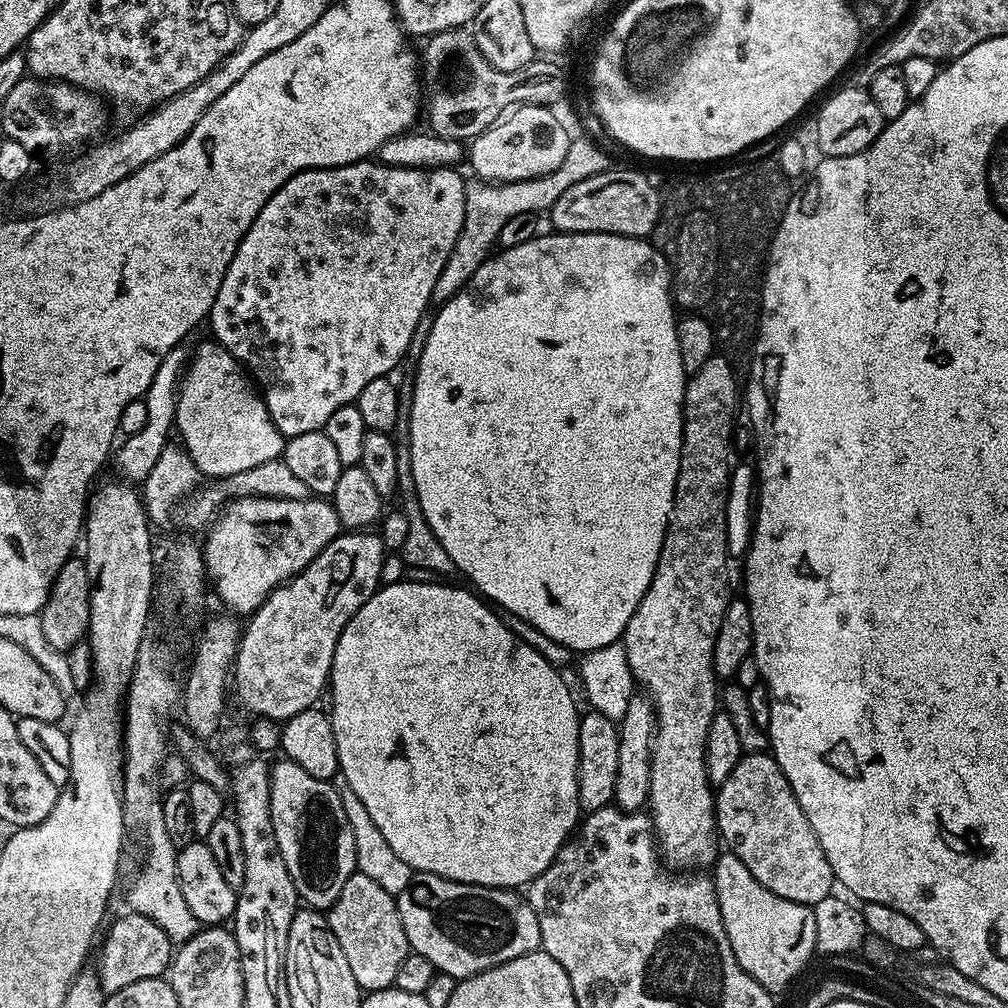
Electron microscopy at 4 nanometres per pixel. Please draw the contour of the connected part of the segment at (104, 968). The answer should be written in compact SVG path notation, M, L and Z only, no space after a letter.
M131 910L125 911L125 913L125 916L118 917L112 925L110 925L111 923L107 925L107 928L109 927L108 937L105 938L104 945L102 945L103 940L99 945L101 948L98 975L101 987L108 994L126 990L126 986L130 986L130 982L142 982L146 978L155 976L163 977L168 971L174 953L174 941L166 934L166 930L162 930L162 926L158 926L158 922Z

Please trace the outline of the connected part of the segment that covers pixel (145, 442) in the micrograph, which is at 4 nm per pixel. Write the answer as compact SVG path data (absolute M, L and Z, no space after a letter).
M181 346L170 350L170 354L162 356L162 366L158 366L158 374L154 374L154 382L150 382L147 392L142 399L146 406L146 424L142 430L138 430L133 436L124 436L124 445L117 447L114 452L114 464L121 472L123 479L128 482L143 482L146 474L158 462L158 454L170 442L168 435L173 435L176 423L176 394L180 390L180 382L184 375L184 369L188 367L190 359L189 349Z

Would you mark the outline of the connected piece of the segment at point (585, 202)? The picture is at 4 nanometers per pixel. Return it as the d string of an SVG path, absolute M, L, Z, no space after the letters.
M616 168L613 172L593 171L586 178L574 182L574 186L554 202L550 217L557 233L601 232L648 238L655 233L661 207L661 193L656 193L655 186L642 173L632 168Z

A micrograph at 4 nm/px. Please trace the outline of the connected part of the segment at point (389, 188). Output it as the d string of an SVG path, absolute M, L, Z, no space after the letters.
M379 162L347 164L341 168L307 168L305 172L290 177L269 198L254 218L250 230L246 230L234 258L228 263L222 286L218 286L210 325L216 335L213 336L215 343L222 345L254 377L274 426L285 438L324 429L334 410L355 404L358 394L362 394L362 386L366 386L366 382L374 382L374 378L379 376L388 376L391 368L403 358L404 351L411 346L412 335L424 311L428 304L433 303L434 282L438 282L438 274L442 274L442 266L446 266L446 258L450 258L450 250L454 250L454 242L458 242L458 234L462 230L466 180L458 173L456 168L391 168L389 164Z

